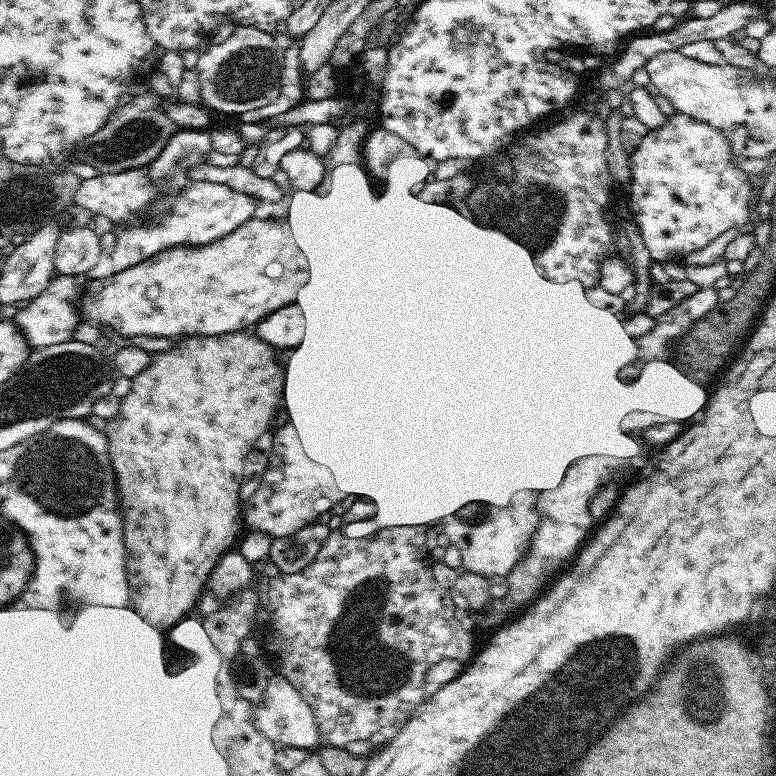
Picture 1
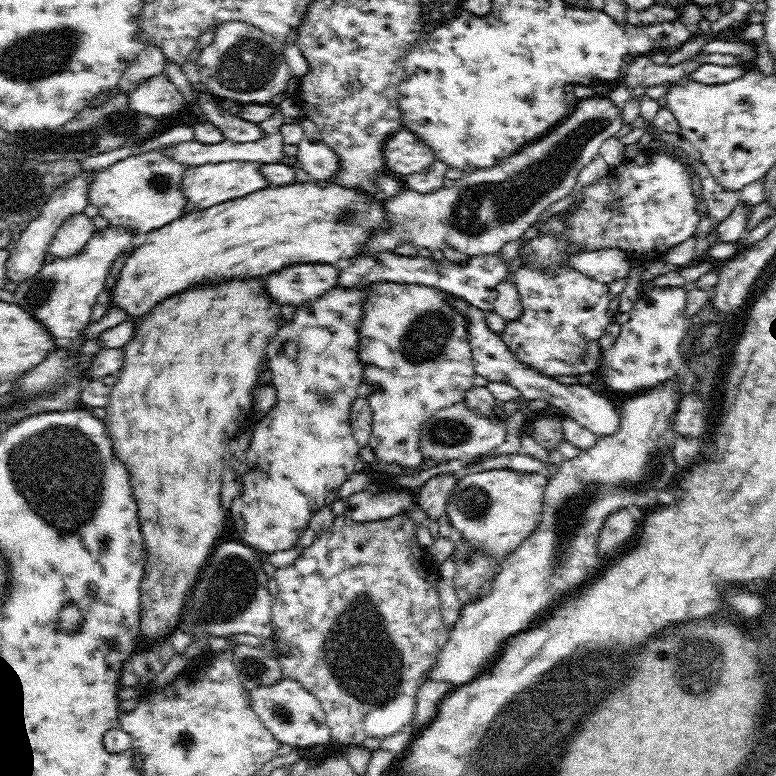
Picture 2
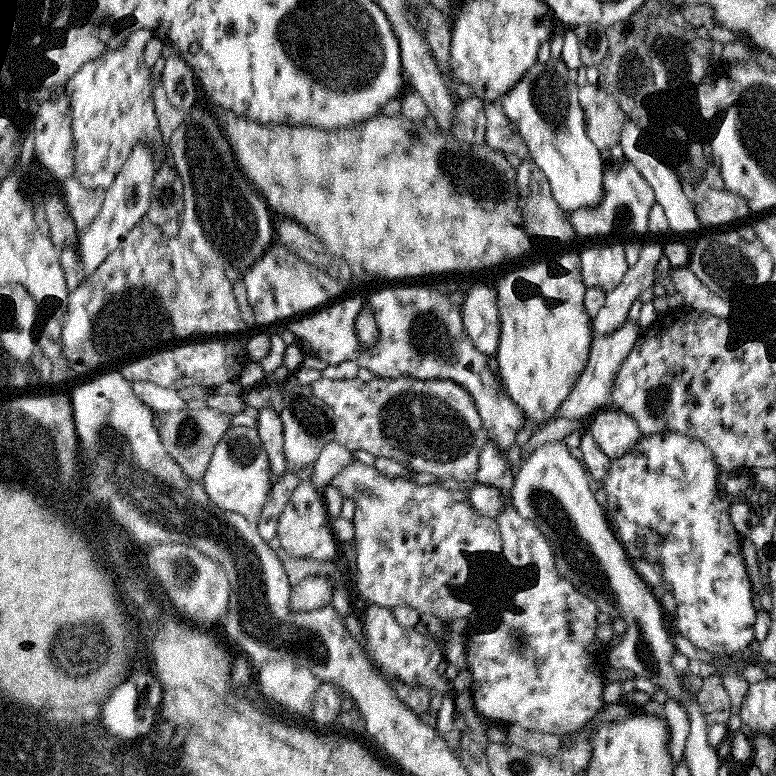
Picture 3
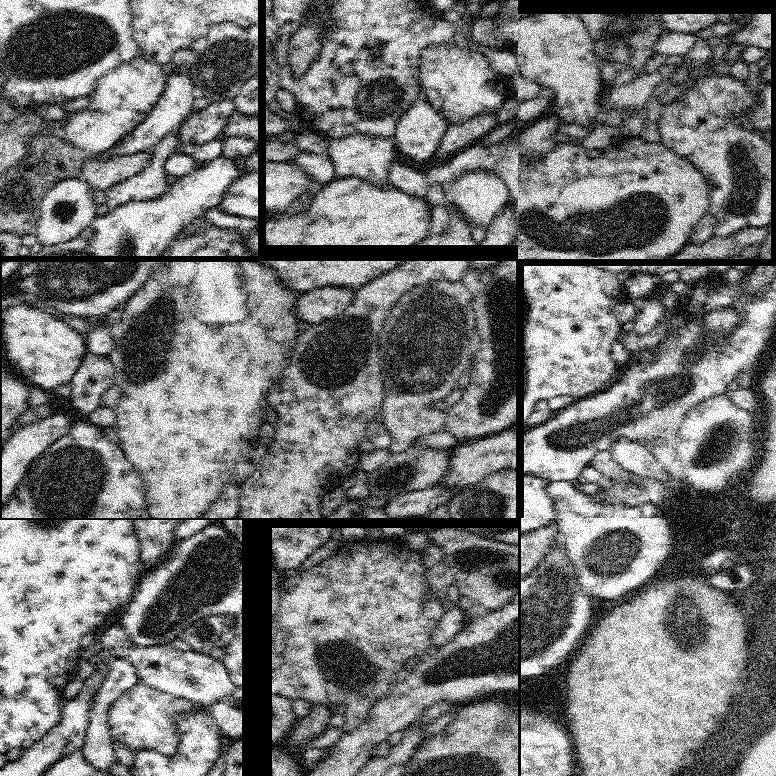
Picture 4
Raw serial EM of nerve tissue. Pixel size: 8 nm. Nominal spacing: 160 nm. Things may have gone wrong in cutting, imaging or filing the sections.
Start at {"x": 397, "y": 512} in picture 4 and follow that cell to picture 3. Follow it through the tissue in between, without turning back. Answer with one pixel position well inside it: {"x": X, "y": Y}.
{"x": 270, "y": 435}

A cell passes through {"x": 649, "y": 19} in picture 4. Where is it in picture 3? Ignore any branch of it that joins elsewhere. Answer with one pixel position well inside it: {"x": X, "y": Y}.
{"x": 766, "y": 702}

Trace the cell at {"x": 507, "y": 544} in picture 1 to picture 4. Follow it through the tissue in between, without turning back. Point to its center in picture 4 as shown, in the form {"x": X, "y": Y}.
{"x": 510, "y": 504}

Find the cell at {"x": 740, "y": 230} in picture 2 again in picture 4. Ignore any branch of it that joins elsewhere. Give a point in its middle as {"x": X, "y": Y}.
{"x": 745, "y": 176}

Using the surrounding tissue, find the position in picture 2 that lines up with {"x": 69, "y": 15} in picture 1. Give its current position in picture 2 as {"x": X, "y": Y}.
{"x": 59, "y": 4}

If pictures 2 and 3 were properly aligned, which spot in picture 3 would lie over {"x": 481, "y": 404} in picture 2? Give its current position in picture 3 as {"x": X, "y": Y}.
{"x": 342, "y": 469}

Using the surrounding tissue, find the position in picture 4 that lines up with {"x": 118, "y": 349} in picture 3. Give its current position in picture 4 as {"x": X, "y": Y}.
{"x": 386, "y": 676}

